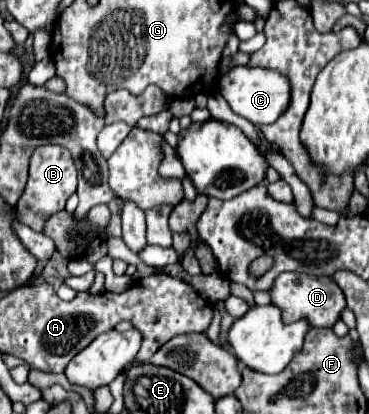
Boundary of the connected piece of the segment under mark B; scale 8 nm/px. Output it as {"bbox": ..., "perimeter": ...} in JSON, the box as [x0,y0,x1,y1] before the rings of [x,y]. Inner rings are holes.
{"bbox":[16,146,76,232],"perimeter":[[[40,146],[30,156],[30,178],[24,188],[24,194],[20,196],[16,210],[20,214],[20,222],[28,224],[32,230],[40,232],[44,220],[62,210],[66,200],[76,192],[76,168],[72,162],[72,156],[62,146]]]}

